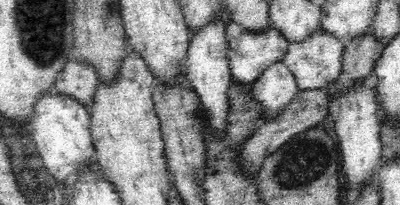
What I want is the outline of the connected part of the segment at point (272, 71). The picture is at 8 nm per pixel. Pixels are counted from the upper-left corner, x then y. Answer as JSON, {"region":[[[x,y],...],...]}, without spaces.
{"region":[[[276,60],[253,82],[253,95],[263,104],[262,120],[269,122],[294,97],[298,80],[284,60]]]}

